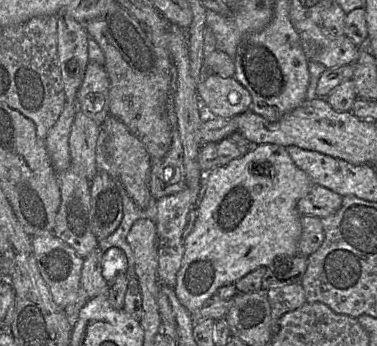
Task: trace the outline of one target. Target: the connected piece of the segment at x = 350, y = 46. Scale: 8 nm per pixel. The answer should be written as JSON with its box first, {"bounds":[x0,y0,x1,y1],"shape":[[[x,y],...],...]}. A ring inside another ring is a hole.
{"bounds":[296,21,360,68],"shape":[[[311,21],[296,23],[296,31],[299,33],[302,49],[309,62],[320,63],[326,68],[333,68],[354,64],[358,59],[360,47],[355,45],[346,35],[333,36],[323,26]]]}

